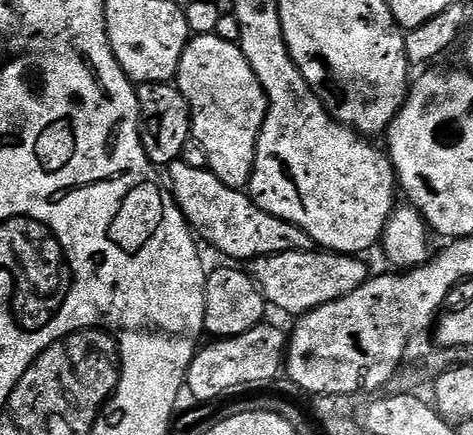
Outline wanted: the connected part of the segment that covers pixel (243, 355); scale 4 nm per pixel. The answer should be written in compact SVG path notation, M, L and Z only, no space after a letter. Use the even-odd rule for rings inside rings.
M270 323L256 325L238 337L226 337L214 340L213 345L198 348L192 363L189 364L187 393L197 403L217 401L224 398L232 389L241 389L244 385L261 385L269 381L277 372L282 372L287 361L287 333L276 329Z

